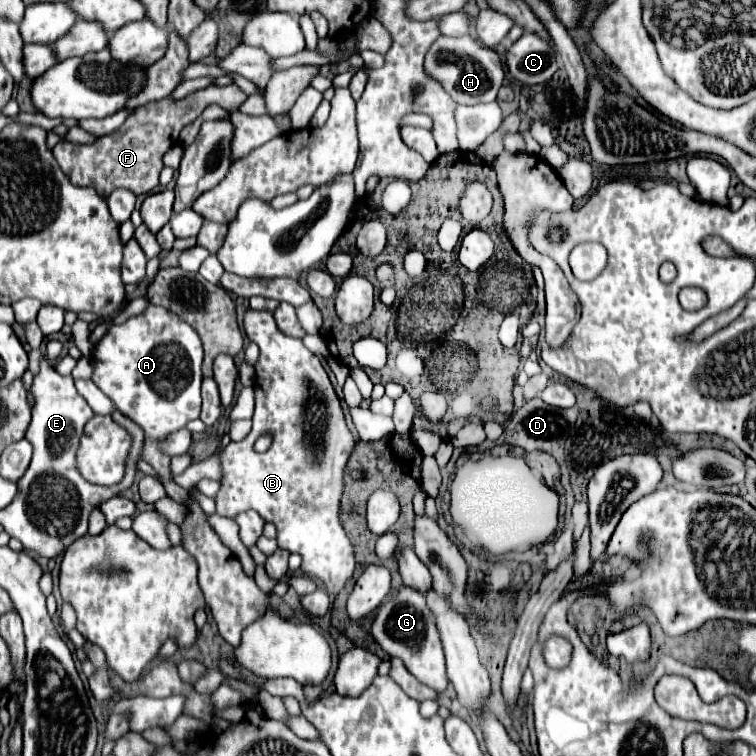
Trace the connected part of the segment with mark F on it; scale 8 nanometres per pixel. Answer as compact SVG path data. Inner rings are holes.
M211 85L207 89L187 95L181 101L173 101L169 97L161 101L151 101L135 109L135 113L125 121L125 125L119 131L99 137L91 145L59 141L53 147L53 155L57 163L61 165L61 169L69 175L73 185L93 187L103 197L107 197L117 187L125 187L133 191L135 195L145 195L159 187L159 173L163 169L161 157L173 147L175 135L185 125L189 125L197 115L201 115L201 111L211 103L217 103L219 107L227 111L229 109L235 111L245 99L247 99L245 93L237 85L225 85L225 87Z

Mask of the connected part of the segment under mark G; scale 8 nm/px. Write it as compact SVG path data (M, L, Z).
M401 585L401 589L395 595L395 601L385 601L379 607L371 623L371 635L383 651L387 651L391 657L401 659L415 679L419 679L435 691L443 691L447 687L441 639L433 615L427 609L423 593L417 593L417 589L409 589L409 585Z

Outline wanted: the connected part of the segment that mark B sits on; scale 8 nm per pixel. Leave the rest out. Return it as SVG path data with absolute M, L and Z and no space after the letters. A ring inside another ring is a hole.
M253 309L245 313L245 333L261 351L255 363L253 429L243 441L229 443L219 453L223 475L219 481L221 489L215 495L215 511L221 517L235 517L247 509L257 511L265 521L271 521L277 527L277 545L303 557L303 575L319 579L329 595L337 595L345 589L357 567L353 543L339 521L345 485L343 477L357 439L345 423L341 401L327 371L301 339L283 335L275 325L273 315L257 313ZM247 329L255 329L257 333ZM311 391L313 397L325 405L325 411L305 413L305 409L309 409ZM309 415L325 417L325 425L321 425L323 447L317 457L313 457L313 437L305 429L305 425L311 425ZM265 433L271 435L273 443L265 453L255 453L253 443Z

